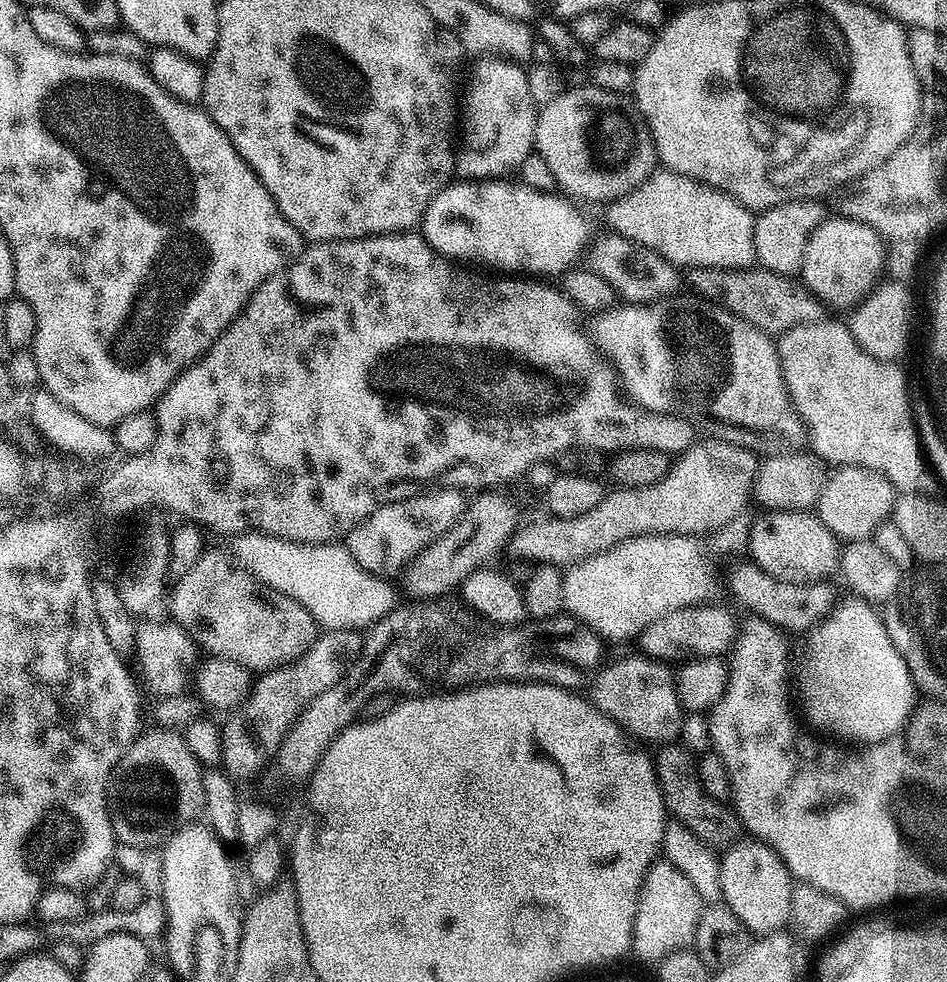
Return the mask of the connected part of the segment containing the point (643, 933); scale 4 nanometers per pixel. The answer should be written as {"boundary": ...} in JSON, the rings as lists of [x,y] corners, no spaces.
{"boundary":[[[667,862],[653,863],[646,875],[644,886],[640,889],[640,898],[636,901],[636,927],[632,929],[633,953],[637,952],[644,960],[659,962],[671,952],[687,949],[696,939],[696,927],[700,921],[702,901],[685,874],[679,872],[674,865]]]}

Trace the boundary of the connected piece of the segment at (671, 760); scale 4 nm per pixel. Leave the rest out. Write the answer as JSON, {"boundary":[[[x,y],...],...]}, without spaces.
{"boundary":[[[676,742],[663,745],[654,756],[665,811],[709,848],[726,850],[739,841],[742,834],[741,822],[725,801],[714,800],[702,790],[701,782],[696,776],[695,757],[692,758],[689,752],[680,746],[682,745]]]}

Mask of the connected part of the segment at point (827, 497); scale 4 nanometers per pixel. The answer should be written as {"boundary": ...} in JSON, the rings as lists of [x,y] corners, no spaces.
{"boundary":[[[837,467],[829,471],[828,480],[822,486],[822,494],[818,498],[815,511],[821,522],[836,536],[837,541],[870,540],[875,527],[891,517],[897,495],[892,484],[886,482],[882,474],[874,474],[874,470]]]}

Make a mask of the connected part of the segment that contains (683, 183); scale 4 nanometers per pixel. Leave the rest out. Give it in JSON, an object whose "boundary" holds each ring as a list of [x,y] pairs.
{"boundary":[[[657,170],[642,181],[634,190],[630,190],[622,198],[611,201],[608,208],[608,225],[611,231],[616,232],[622,238],[630,238],[630,242],[638,242],[650,250],[657,252],[662,258],[666,258],[671,264],[679,266],[681,269],[689,268],[750,268],[753,267],[756,251],[754,250],[754,216],[744,205],[739,204],[732,196],[726,192],[719,192],[717,188],[711,188],[708,184],[699,184],[697,180],[692,180],[689,176],[683,176],[677,172],[667,170]]]}

